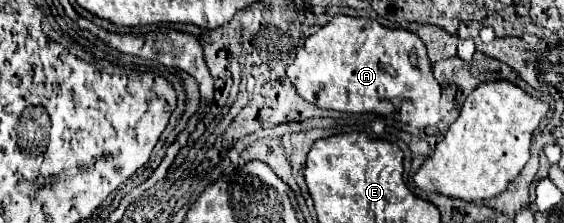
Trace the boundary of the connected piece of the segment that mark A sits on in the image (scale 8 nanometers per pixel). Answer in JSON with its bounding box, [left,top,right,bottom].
[286,16,442,128]

